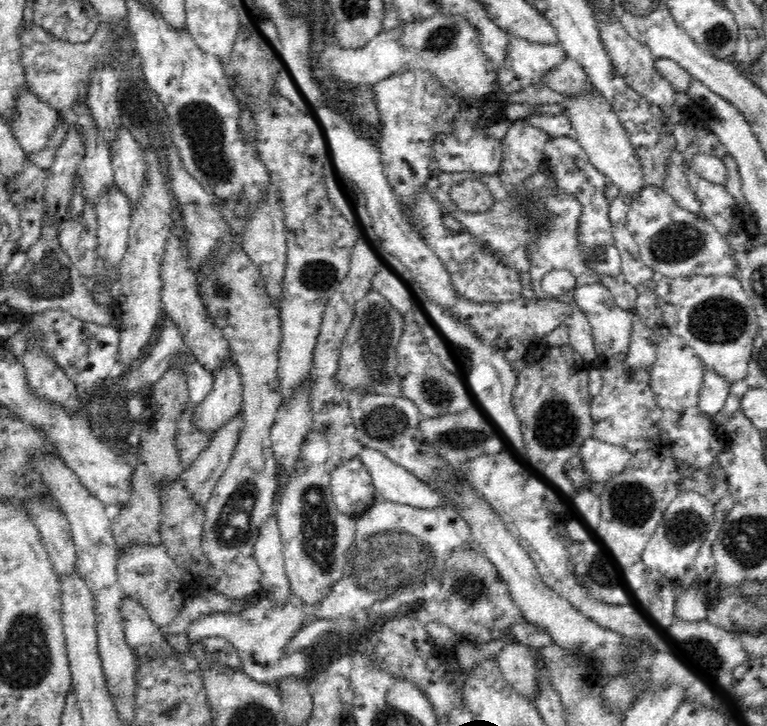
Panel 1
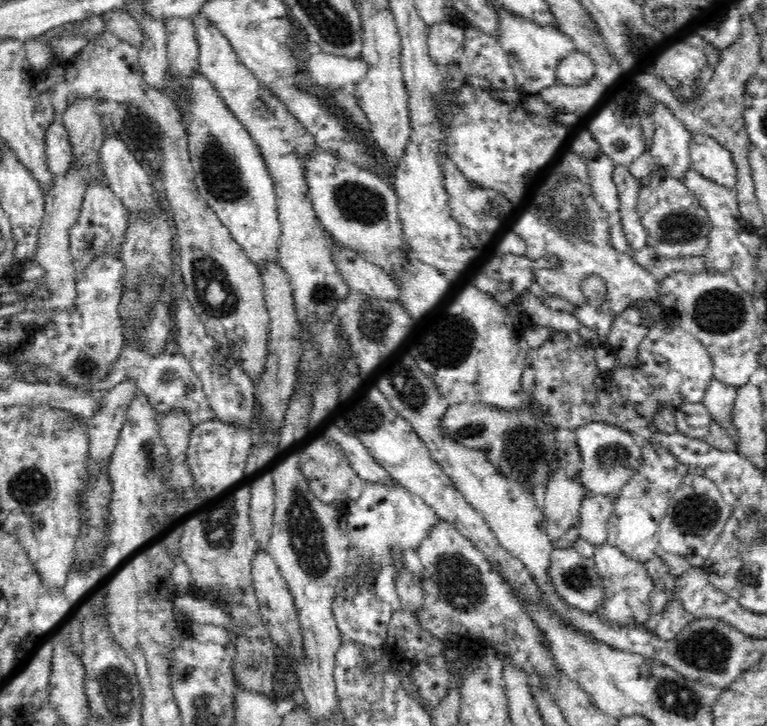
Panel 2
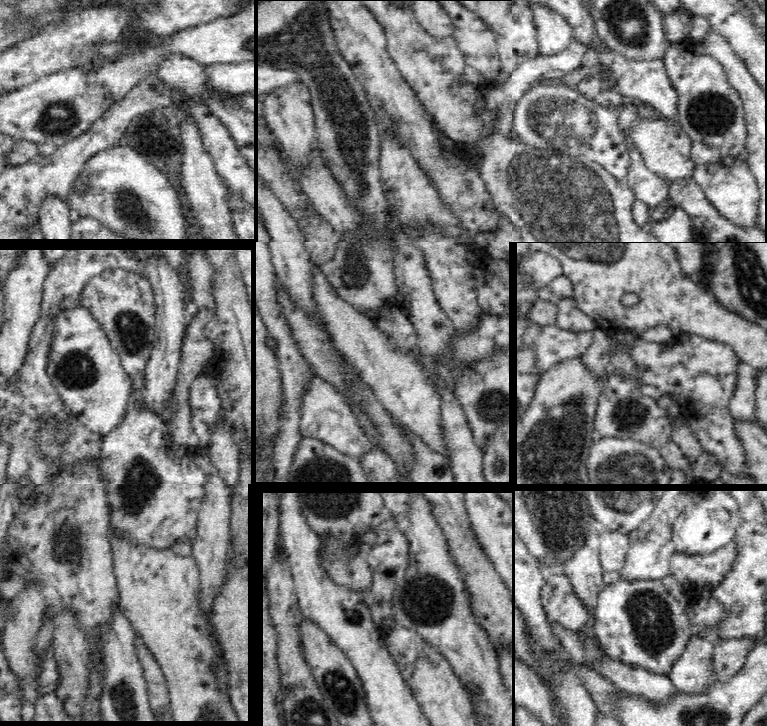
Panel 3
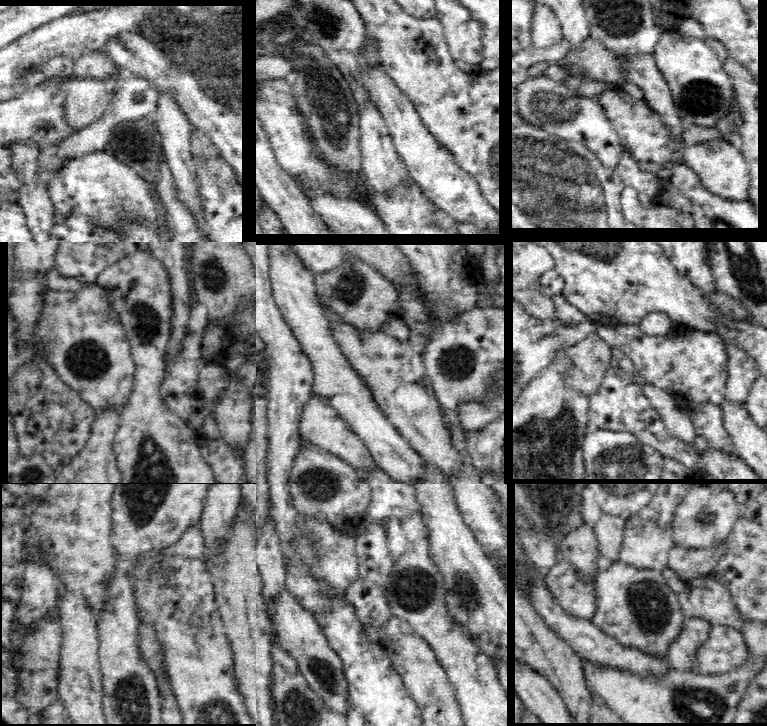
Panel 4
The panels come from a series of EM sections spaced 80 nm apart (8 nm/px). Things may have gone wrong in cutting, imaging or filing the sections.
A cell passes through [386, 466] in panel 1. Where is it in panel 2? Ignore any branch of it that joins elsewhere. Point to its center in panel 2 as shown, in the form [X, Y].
[369, 470]

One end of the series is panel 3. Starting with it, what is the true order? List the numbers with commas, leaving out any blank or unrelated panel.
3, 4, 2, 1

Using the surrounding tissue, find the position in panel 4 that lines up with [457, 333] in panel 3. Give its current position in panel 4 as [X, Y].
[452, 339]

